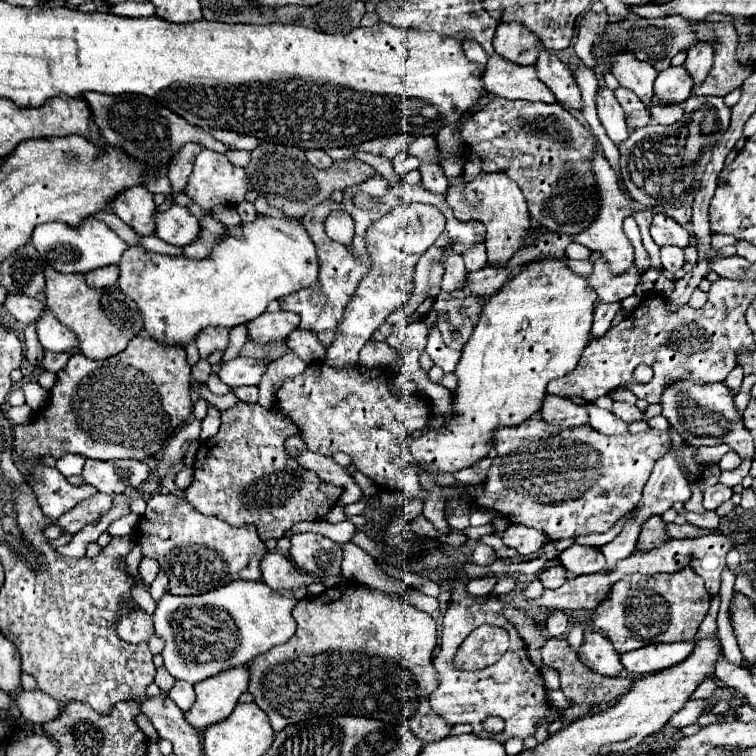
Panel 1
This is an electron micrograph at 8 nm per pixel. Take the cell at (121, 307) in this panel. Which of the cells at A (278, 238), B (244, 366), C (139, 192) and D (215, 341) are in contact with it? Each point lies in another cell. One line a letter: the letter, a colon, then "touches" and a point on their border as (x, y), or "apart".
A: touches (132, 303)
B: apart
C: apart
D: apart

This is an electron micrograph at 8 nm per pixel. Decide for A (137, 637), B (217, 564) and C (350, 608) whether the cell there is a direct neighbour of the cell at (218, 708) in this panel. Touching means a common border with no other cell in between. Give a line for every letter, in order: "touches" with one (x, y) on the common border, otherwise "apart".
A: apart
B: apart
C: touches (248, 677)

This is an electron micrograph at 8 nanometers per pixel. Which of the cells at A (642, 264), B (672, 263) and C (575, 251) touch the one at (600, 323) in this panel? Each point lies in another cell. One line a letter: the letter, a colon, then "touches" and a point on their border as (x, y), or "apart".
A: apart
B: apart
C: apart

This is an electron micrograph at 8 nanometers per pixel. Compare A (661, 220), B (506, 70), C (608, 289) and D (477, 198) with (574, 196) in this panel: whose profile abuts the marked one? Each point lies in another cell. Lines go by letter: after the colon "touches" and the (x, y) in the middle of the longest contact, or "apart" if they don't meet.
A: apart
B: touches (523, 100)
C: apart
D: touches (516, 187)

